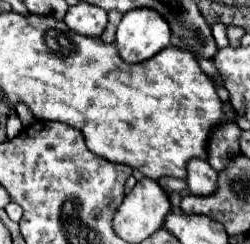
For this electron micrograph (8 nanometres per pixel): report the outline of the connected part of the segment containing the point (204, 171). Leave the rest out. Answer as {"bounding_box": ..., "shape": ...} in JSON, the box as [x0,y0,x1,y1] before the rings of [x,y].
{"bounding_box":[186,158,216,194],"shape":[[[192,158],[186,166],[188,170],[188,176],[186,176],[186,182],[188,182],[188,188],[192,194],[210,194],[214,192],[214,184],[216,184],[216,170],[206,164],[206,160],[202,158]]]}

